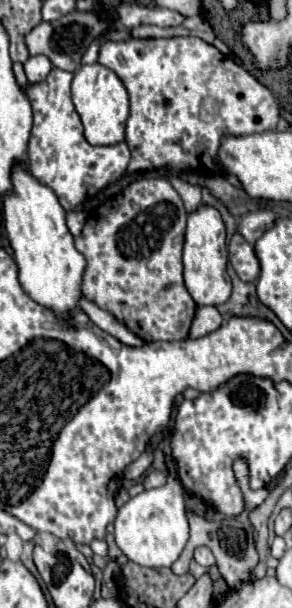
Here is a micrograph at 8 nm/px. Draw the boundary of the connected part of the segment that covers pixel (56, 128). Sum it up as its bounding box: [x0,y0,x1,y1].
[25,68,131,210]

